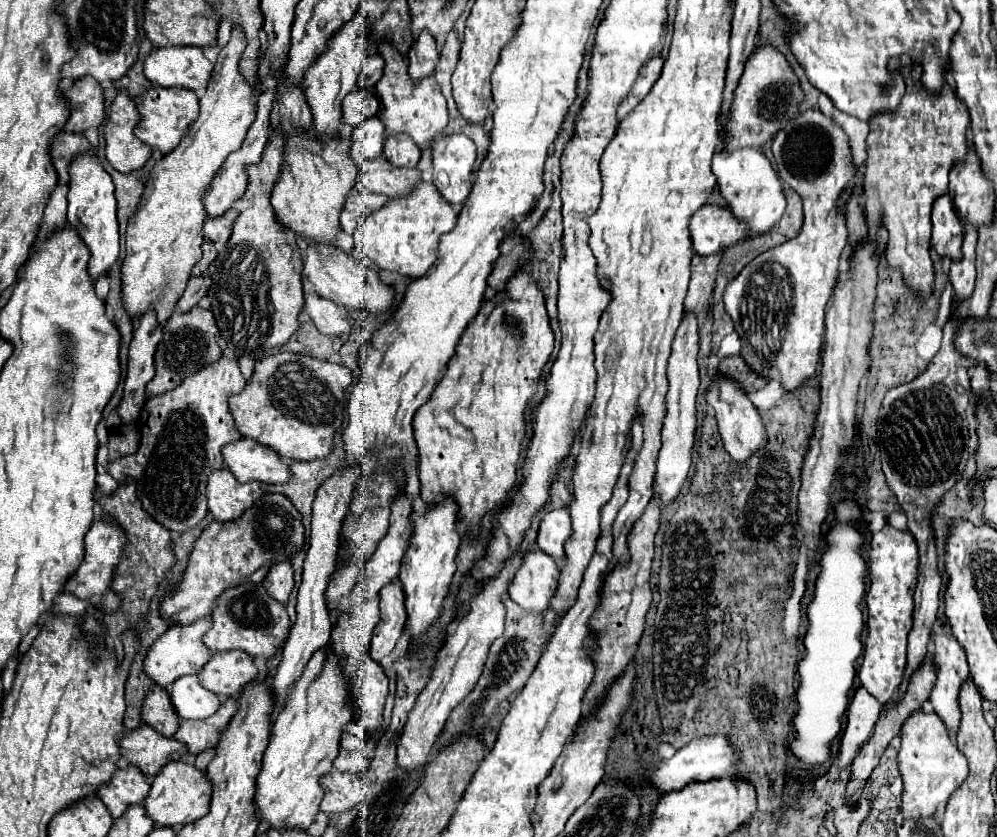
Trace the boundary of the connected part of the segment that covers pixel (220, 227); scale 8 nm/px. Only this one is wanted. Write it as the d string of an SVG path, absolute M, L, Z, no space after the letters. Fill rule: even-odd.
M229 210L227 214L215 216L215 218L207 218L205 226L203 226L203 236L211 242L227 242L235 224L235 214L239 214L239 210Z

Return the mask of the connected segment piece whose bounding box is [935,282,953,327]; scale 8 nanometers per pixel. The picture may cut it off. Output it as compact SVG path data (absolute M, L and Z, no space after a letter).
M947 282L945 286L945 290L943 291L940 299L940 306L937 313L937 320L935 324L943 327L948 321L948 317L950 317L952 313L952 298L953 298L953 289L949 282Z

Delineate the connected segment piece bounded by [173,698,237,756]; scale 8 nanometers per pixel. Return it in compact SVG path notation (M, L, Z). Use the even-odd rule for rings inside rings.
M227 698L211 718L199 722L183 722L183 726L179 726L173 738L185 742L189 752L197 756L199 752L219 744L223 730L235 716L235 710L237 710L237 698Z

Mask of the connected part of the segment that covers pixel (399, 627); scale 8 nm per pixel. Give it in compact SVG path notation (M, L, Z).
M399 580L381 588L379 610L381 610L381 618L371 638L371 658L375 662L391 654L397 640L403 634L407 612L405 612L405 594L403 594L403 586Z

